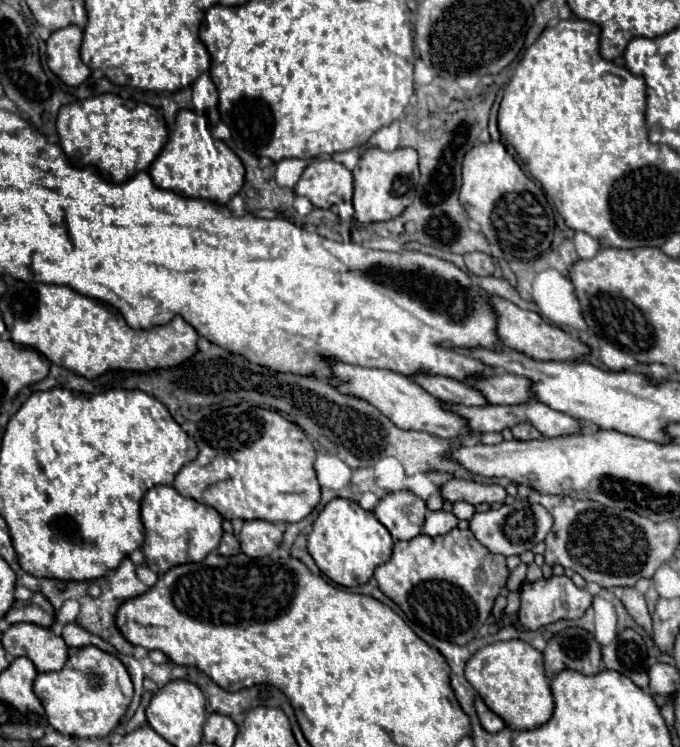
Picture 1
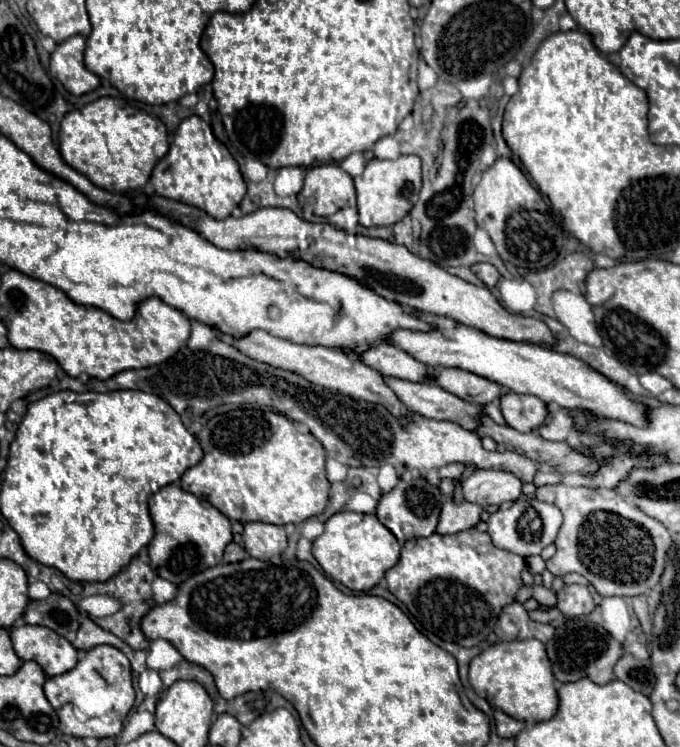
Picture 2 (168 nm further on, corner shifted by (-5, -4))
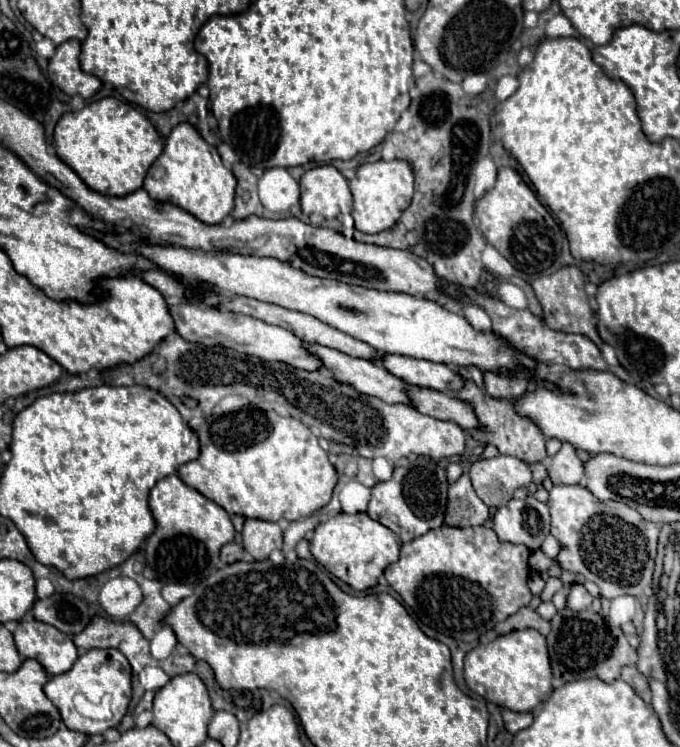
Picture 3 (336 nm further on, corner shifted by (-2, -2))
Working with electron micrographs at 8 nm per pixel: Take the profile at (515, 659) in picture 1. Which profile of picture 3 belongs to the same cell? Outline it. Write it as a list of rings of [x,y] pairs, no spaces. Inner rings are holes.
[[[531,628],[503,634],[465,656],[465,682],[469,690],[513,712],[533,712],[551,694],[551,678],[545,638]]]

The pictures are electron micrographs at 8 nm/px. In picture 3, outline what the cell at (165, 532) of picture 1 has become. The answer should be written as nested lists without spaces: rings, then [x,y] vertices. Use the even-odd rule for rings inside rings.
[[[171,474],[159,480],[151,490],[149,508],[157,528],[147,538],[145,560],[155,580],[161,584],[195,584],[217,570],[221,546],[231,542],[235,536],[231,518],[219,504],[185,486],[177,474]]]

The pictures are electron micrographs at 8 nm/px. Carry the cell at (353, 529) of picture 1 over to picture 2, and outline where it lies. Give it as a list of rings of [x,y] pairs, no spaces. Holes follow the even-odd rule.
[[[338,512],[328,518],[324,534],[315,542],[312,553],[326,576],[344,584],[350,590],[366,592],[374,588],[388,568],[400,558],[400,544],[374,514]]]

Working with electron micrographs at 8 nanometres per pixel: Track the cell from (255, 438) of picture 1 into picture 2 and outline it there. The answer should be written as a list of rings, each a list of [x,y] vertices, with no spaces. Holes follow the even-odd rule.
[[[240,408],[218,414],[198,434],[204,458],[182,474],[180,486],[208,500],[230,520],[300,524],[326,510],[330,482],[326,478],[326,452],[298,424],[278,412]]]

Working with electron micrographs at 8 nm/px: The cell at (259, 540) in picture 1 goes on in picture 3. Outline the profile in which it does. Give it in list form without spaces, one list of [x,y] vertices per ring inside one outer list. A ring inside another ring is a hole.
[[[245,520],[243,526],[243,548],[255,558],[265,560],[275,548],[283,546],[283,532],[277,522],[267,520]]]

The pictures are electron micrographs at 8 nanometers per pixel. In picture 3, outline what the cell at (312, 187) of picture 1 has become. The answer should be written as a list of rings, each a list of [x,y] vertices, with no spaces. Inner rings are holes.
[[[315,166],[301,176],[301,210],[335,218],[353,202],[345,176],[335,166]]]

